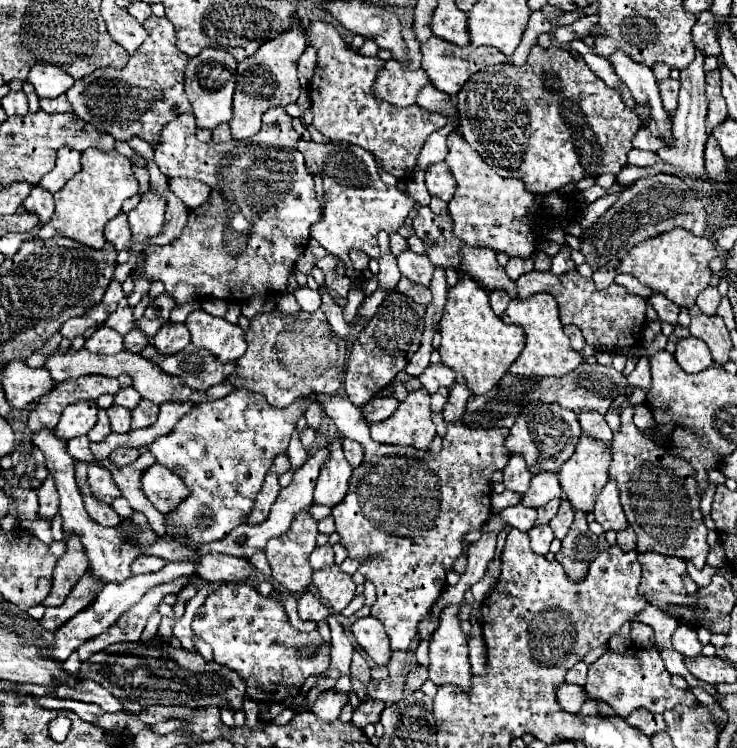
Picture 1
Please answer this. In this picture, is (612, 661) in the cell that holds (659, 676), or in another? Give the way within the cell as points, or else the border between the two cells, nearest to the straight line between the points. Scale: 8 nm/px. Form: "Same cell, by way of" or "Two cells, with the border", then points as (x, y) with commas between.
Same cell, by way of (643, 684), (637, 680)

